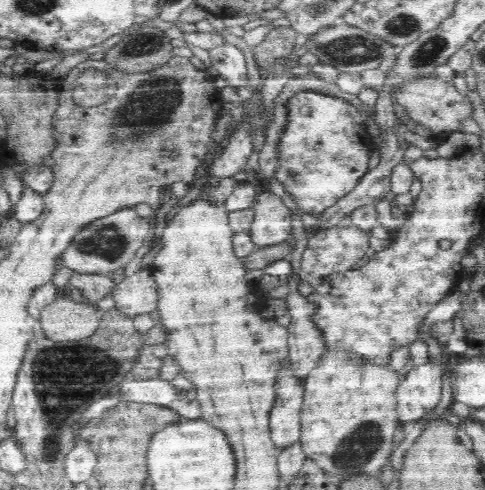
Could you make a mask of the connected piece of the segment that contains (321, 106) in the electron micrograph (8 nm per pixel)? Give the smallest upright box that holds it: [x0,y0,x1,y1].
[275,90,372,216]

